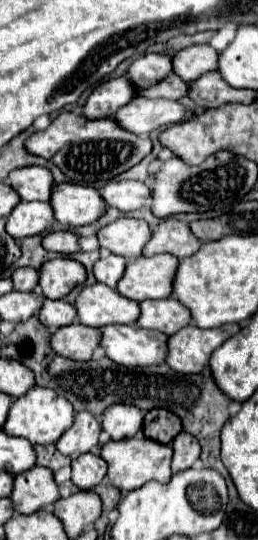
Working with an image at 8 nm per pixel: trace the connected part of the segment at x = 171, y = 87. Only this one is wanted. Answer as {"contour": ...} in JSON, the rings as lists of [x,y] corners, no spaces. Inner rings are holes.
{"contour":[[[170,73],[162,83],[154,85],[154,87],[150,87],[146,91],[140,91],[138,95],[144,95],[144,97],[164,97],[164,99],[182,99],[184,95],[188,95],[188,89],[190,89],[190,83],[186,83],[178,75]]]}

